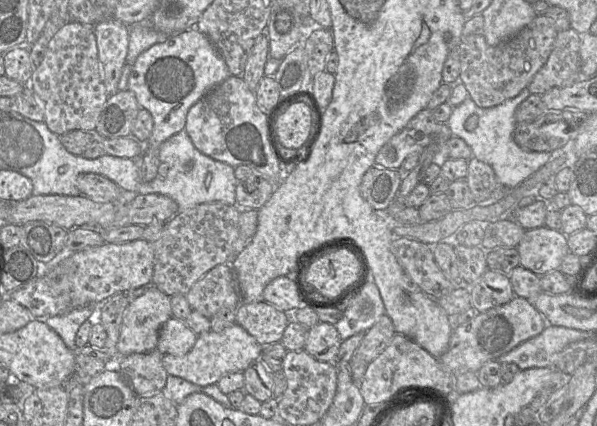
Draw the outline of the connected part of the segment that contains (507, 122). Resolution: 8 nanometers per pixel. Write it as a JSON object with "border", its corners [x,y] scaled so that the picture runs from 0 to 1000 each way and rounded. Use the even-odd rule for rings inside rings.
{"border":[[[881,207],[864,228],[821,254],[807,254],[796,244],[789,228],[782,228],[759,256],[749,293],[757,319],[776,326],[789,347],[792,369],[816,383],[829,404],[836,434],[859,444],[891,413],[899,399],[923,373],[923,357],[883,354],[869,345],[859,326],[866,293],[863,261],[889,218]],[[791,270],[801,275],[799,298],[792,308],[779,303],[779,284]]]}

